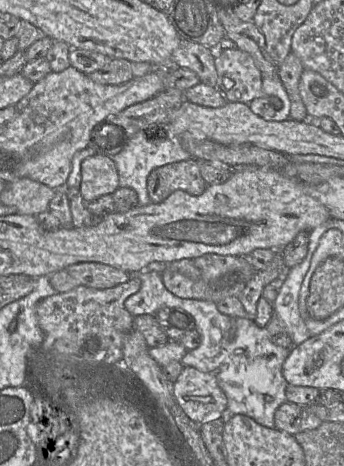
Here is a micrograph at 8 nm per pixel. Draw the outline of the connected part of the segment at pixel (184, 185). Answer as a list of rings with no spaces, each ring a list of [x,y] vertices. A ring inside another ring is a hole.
[[[193,158],[154,169],[147,179],[151,202],[159,204],[176,190],[185,191],[192,196],[201,195],[208,185],[200,171],[200,162]]]

